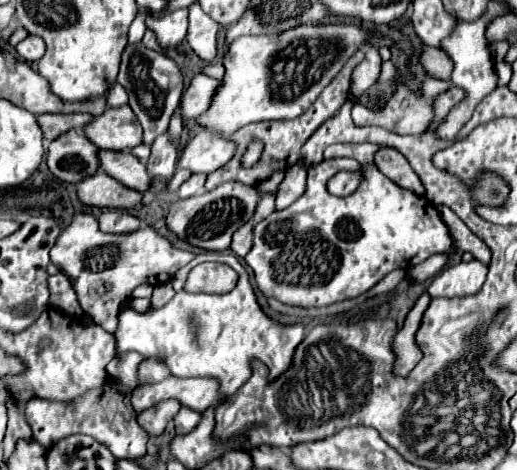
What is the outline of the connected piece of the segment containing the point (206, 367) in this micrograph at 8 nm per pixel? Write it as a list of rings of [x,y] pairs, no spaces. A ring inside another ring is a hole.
[[[206,251],[196,255],[194,261],[176,273],[172,285],[176,295],[160,311],[138,313],[132,307],[120,311],[118,329],[114,333],[118,351],[138,351],[144,357],[162,357],[176,377],[216,377],[220,379],[224,395],[232,395],[248,381],[254,359],[260,359],[270,369],[272,379],[290,367],[294,349],[304,337],[304,327],[280,325],[264,315],[256,303],[250,277],[232,251]],[[202,261],[222,261],[230,265],[238,273],[236,287],[224,295],[184,291],[190,269]]]

